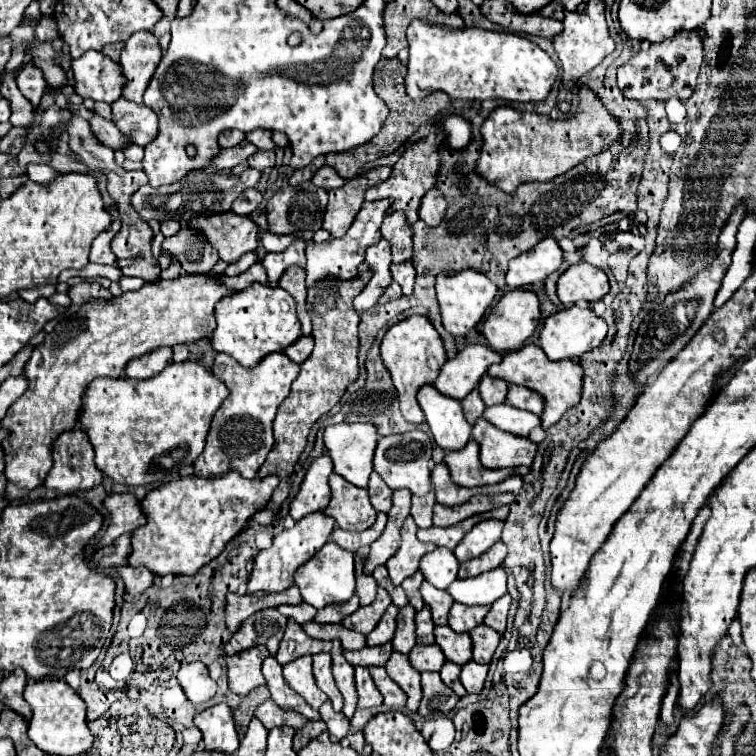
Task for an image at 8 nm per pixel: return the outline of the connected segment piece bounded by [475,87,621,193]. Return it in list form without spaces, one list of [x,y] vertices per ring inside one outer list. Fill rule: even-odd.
[[[579,89],[577,109],[579,115],[575,117],[551,119],[547,115],[517,111],[507,105],[497,107],[481,125],[483,145],[475,171],[503,193],[513,193],[519,183],[551,181],[579,165],[583,159],[601,153],[619,141],[621,129],[591,89]]]

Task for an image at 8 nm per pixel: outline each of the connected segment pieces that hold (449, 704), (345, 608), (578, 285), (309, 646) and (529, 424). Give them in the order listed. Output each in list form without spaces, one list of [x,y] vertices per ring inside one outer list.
[[[421,673],[421,687],[423,687],[423,699],[417,709],[423,717],[443,717],[449,711],[453,711],[459,697],[447,689],[439,677],[439,673]]]
[[[351,597],[345,603],[333,603],[333,605],[319,609],[313,621],[317,621],[317,623],[341,623],[345,617],[355,613],[355,609],[359,609],[359,599]]]
[[[589,263],[571,265],[557,281],[557,297],[565,307],[577,301],[599,301],[609,291],[607,275]]]
[[[289,619],[285,635],[281,639],[279,651],[277,651],[277,661],[281,665],[303,657],[303,655],[315,655],[321,651],[331,651],[331,641],[319,641],[319,639],[311,639],[309,635],[305,635],[305,631],[301,629],[299,623],[295,623],[293,619]]]
[[[493,405],[493,407],[487,407],[483,411],[483,417],[495,425],[497,429],[503,429],[507,433],[513,433],[513,435],[521,435],[521,437],[527,437],[529,431],[533,427],[539,425],[539,417],[533,415],[533,413],[525,413],[521,409],[513,409],[511,405]]]

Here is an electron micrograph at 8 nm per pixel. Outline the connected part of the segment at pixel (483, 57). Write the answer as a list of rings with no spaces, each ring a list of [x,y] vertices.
[[[413,19],[407,27],[409,63],[405,87],[411,99],[423,99],[431,91],[443,91],[451,99],[503,99],[503,101],[543,101],[557,79],[557,63],[533,41],[515,33],[497,33],[487,29],[449,29],[443,25]]]

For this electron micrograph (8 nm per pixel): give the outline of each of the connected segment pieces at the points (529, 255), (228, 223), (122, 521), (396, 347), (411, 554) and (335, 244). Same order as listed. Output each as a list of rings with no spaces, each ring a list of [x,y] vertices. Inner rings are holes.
[[[543,239],[531,251],[517,255],[509,261],[505,281],[511,289],[527,287],[535,281],[543,281],[549,273],[557,271],[563,261],[563,251],[555,239]]]
[[[233,211],[199,215],[187,221],[187,227],[203,233],[225,263],[235,263],[241,255],[257,249],[257,225],[247,215]]]
[[[109,495],[105,499],[105,509],[109,511],[111,515],[111,523],[109,527],[105,529],[105,535],[101,537],[99,545],[103,543],[113,543],[119,535],[123,533],[131,533],[133,529],[145,525],[145,517],[141,513],[141,507],[139,507],[139,501],[135,499],[135,495]]]
[[[411,315],[399,323],[395,323],[383,337],[381,341],[381,361],[387,367],[387,371],[391,373],[393,385],[399,393],[399,405],[401,405],[401,413],[409,423],[423,423],[423,411],[415,399],[419,387],[429,385],[437,379],[441,365],[445,363],[445,349],[441,343],[439,333],[433,329],[431,321],[423,315]]]
[[[411,517],[405,519],[403,527],[401,527],[401,547],[397,549],[397,553],[387,561],[387,569],[389,569],[389,579],[393,581],[393,585],[401,585],[403,579],[411,577],[417,569],[419,569],[419,559],[433,551],[435,545],[433,543],[421,543],[415,537],[417,525]]]
[[[373,201],[373,203],[363,203],[361,211],[357,213],[355,221],[351,223],[349,231],[341,239],[327,239],[323,243],[309,243],[307,245],[307,287],[323,281],[325,277],[349,281],[357,275],[357,267],[363,263],[365,249],[375,245],[381,239],[379,227],[383,223],[383,217],[389,209],[389,201]]]

